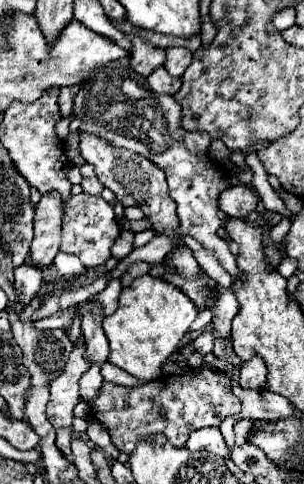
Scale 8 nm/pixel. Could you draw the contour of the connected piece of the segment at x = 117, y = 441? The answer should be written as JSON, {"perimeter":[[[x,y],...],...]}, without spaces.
{"perimeter":[[[200,367],[196,371],[186,369],[184,373],[162,377],[132,389],[124,385],[104,383],[100,395],[90,403],[94,417],[108,429],[112,443],[132,453],[144,435],[162,433],[174,447],[184,447],[190,433],[202,427],[218,427],[226,417],[238,413],[238,397],[232,393],[232,383],[226,373]]]}

